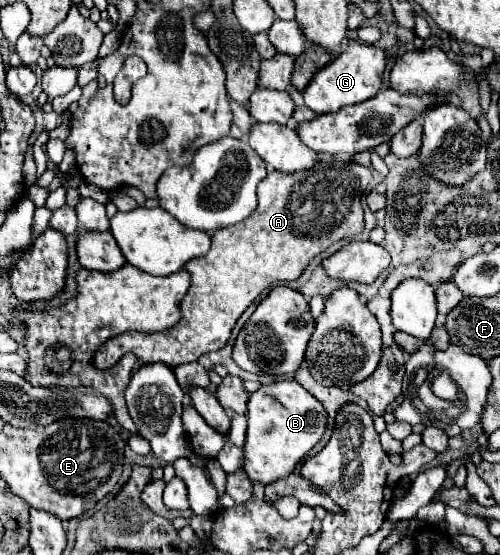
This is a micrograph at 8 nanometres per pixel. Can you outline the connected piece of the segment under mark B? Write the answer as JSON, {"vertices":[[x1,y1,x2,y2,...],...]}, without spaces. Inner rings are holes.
{"vertices":[[283,380,263,384,247,402,247,438,243,446,241,470,251,482,271,484,295,470,301,458,323,438,327,428,327,412,323,404,311,396,299,382]]}

